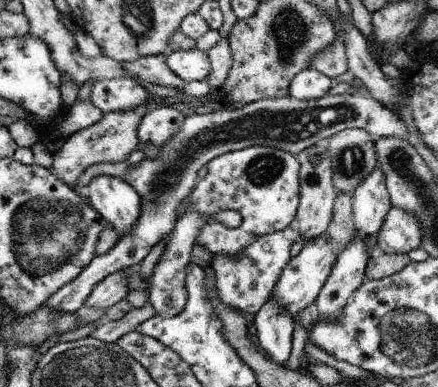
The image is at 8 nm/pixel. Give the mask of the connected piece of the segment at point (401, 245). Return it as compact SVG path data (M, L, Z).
M391 207L378 231L376 243L378 243L378 252L394 255L408 254L420 248L422 225L412 213Z

